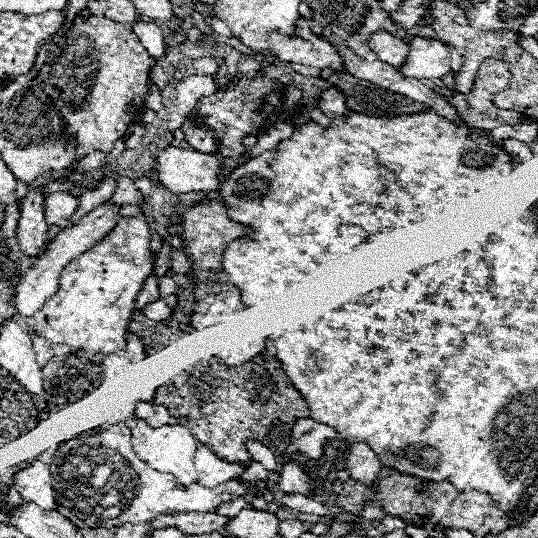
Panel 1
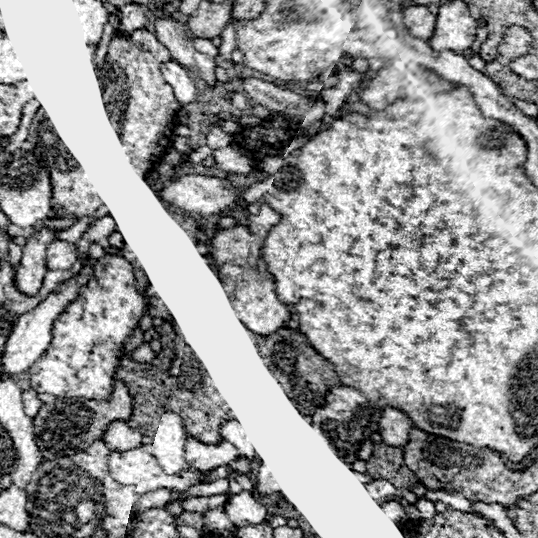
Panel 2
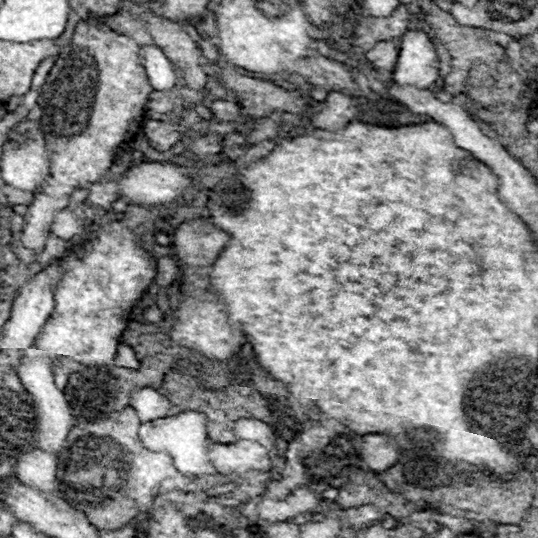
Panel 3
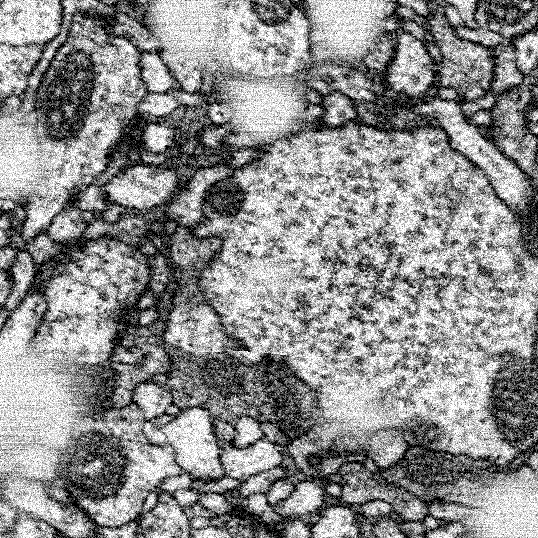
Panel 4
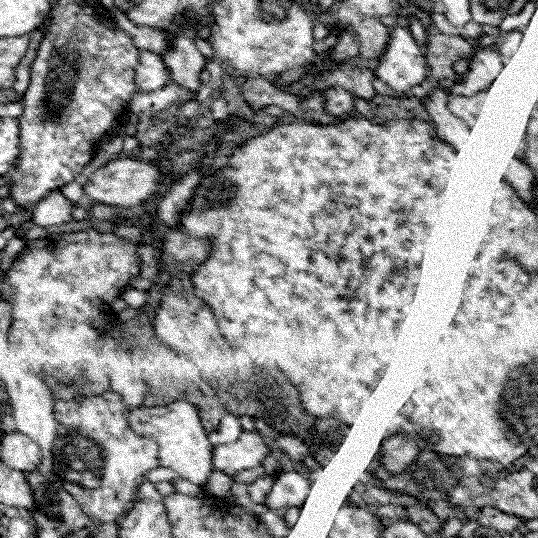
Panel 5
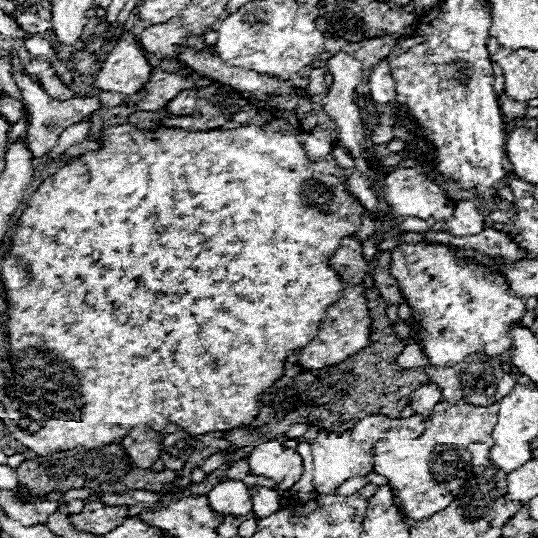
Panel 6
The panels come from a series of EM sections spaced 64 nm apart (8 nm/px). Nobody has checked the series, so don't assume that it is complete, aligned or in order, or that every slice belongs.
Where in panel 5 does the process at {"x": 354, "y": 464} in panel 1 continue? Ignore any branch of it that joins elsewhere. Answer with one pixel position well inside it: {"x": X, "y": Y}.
{"x": 400, "y": 452}

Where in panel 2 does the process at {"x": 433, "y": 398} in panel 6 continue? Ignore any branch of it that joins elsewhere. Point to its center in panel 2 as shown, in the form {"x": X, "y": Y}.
{"x": 119, "y": 437}

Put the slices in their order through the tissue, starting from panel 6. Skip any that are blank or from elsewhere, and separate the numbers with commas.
6, 5, 4, 3, 2, 1

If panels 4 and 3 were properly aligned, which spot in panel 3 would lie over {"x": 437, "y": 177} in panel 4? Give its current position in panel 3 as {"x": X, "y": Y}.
{"x": 441, "y": 174}

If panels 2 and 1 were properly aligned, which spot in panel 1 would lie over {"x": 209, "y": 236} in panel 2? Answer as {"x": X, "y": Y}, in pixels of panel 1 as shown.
{"x": 177, "y": 213}

